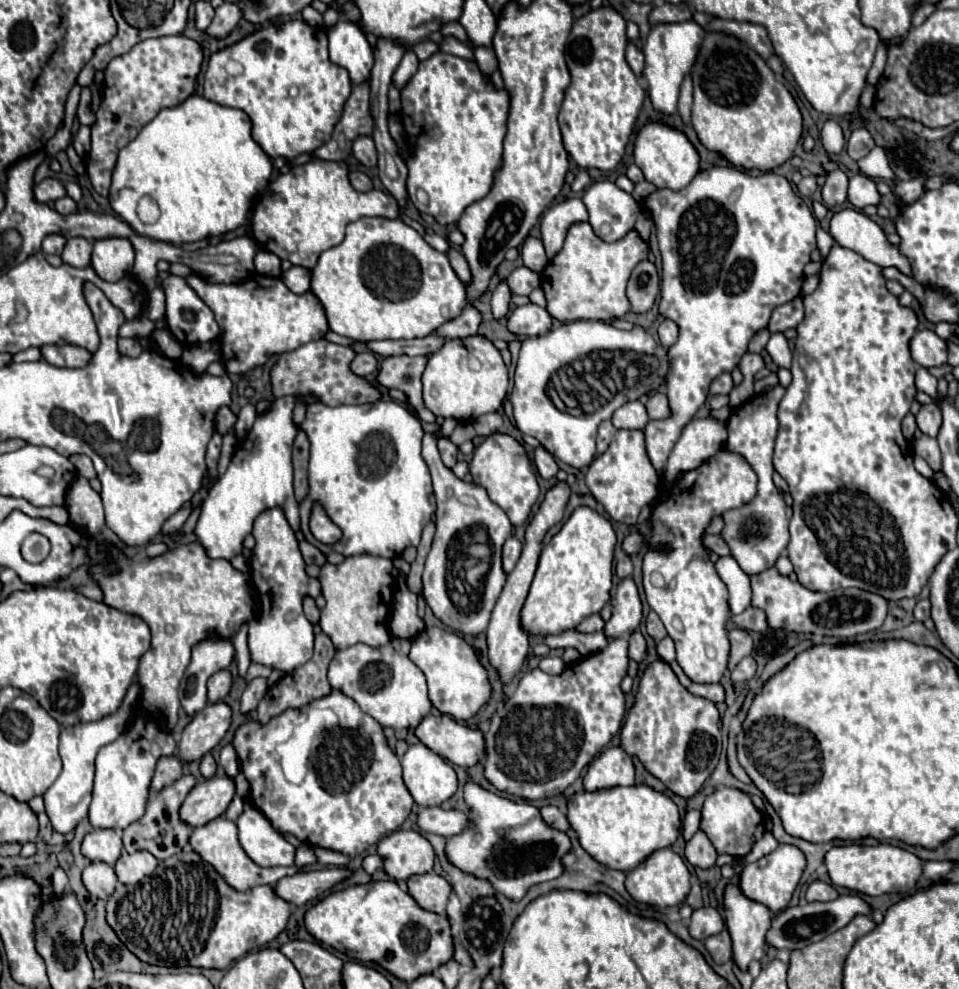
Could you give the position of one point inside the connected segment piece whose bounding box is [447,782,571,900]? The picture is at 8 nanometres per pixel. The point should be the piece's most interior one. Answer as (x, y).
(509, 844)

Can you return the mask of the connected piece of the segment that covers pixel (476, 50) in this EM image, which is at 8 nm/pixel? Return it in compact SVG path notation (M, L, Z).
M473 44L473 53L481 72L491 77L497 68L497 59L492 46L476 46Z

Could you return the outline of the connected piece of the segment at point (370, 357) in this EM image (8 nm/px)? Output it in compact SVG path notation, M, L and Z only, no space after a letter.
M361 352L353 358L351 362L351 370L357 374L357 376L367 376L371 372L377 370L377 358L373 352Z

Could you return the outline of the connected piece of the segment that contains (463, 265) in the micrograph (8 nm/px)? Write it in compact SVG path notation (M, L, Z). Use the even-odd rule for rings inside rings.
M452 246L450 247L448 254L447 254L450 264L459 277L459 279L464 283L467 284L467 282L471 281L471 272L469 270L469 266L465 260L465 258L462 256L461 253L459 253L455 248Z

